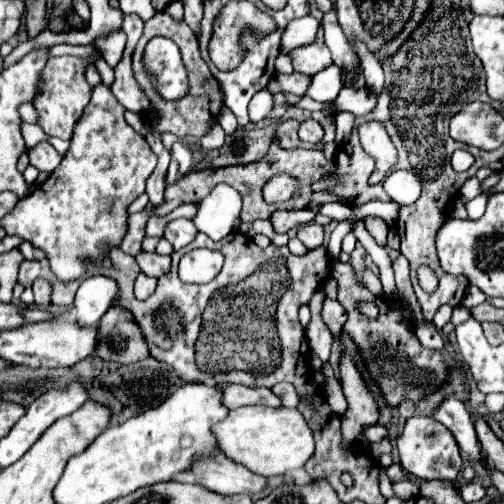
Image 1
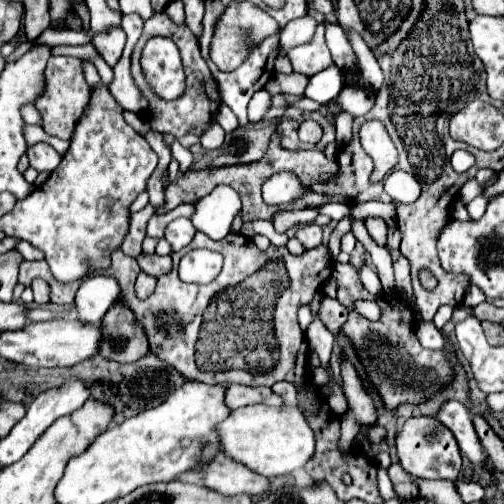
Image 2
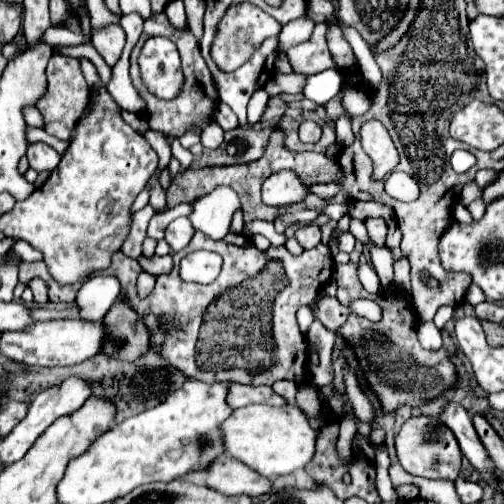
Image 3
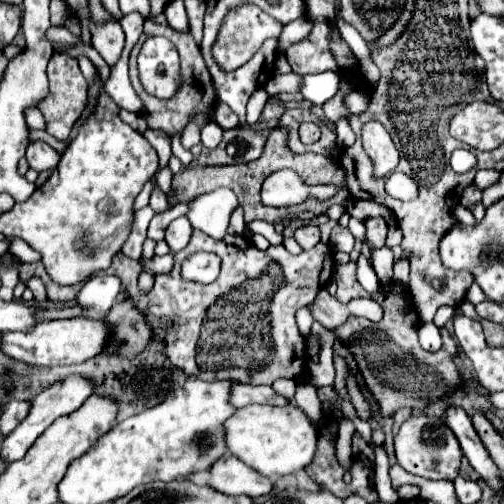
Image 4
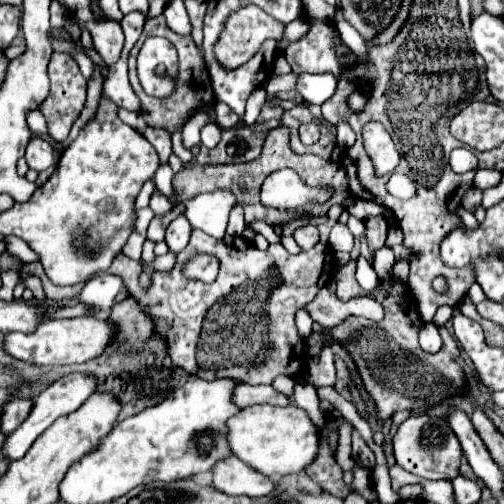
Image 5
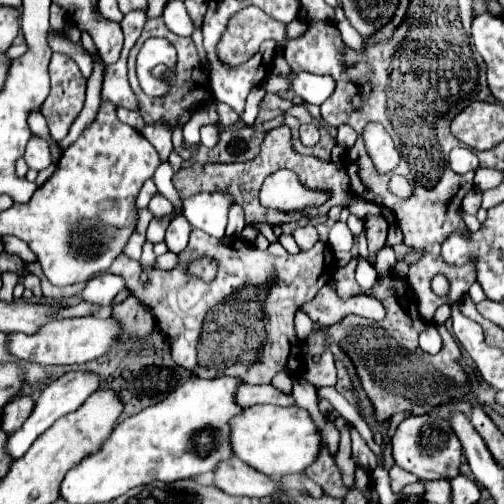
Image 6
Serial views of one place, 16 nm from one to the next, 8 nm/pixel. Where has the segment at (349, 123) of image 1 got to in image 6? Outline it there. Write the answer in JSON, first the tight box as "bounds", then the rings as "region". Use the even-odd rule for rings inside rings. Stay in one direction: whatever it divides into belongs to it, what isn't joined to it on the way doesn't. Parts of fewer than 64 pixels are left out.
{"bounds":[336,126,356,148],"region":[[[340,126],[338,128],[338,136],[336,136],[336,142],[342,146],[342,148],[352,148],[354,146],[354,142],[356,142],[356,132],[354,132],[354,128],[350,128],[350,126]]]}

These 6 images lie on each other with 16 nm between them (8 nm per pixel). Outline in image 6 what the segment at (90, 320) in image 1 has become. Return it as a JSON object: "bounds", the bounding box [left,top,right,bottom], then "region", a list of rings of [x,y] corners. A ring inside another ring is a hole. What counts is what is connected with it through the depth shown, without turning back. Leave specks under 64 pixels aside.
{"bounds":[82,274,126,306],"region":[[[100,274],[86,284],[86,288],[82,292],[82,300],[88,300],[88,302],[100,304],[100,306],[110,306],[112,298],[124,288],[126,288],[126,282],[122,276]]]}

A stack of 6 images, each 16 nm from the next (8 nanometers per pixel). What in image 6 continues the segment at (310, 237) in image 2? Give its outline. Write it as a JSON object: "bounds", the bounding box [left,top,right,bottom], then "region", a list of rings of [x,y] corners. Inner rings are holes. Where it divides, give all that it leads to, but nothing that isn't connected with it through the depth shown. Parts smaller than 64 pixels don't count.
{"bounds":[292,224,318,250],"region":[[[306,224],[306,226],[302,226],[302,228],[296,228],[296,230],[292,232],[292,236],[294,236],[296,244],[298,244],[302,250],[310,250],[310,248],[318,242],[318,232],[316,232],[316,228],[314,228],[312,224]]]}

